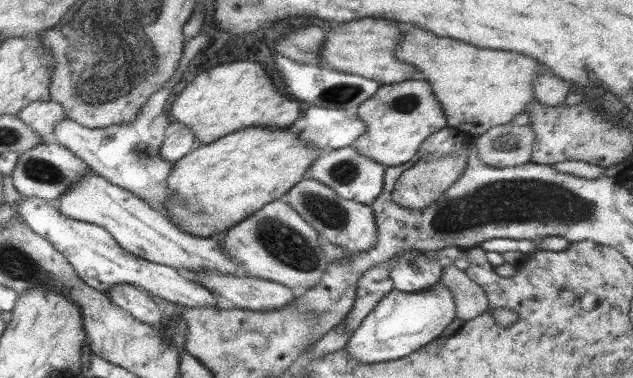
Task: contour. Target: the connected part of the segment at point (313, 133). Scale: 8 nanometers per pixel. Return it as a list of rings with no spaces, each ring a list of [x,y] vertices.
[[[306,105],[301,116],[305,125],[298,131],[298,139],[323,151],[351,145],[366,129],[357,114],[344,109]]]

